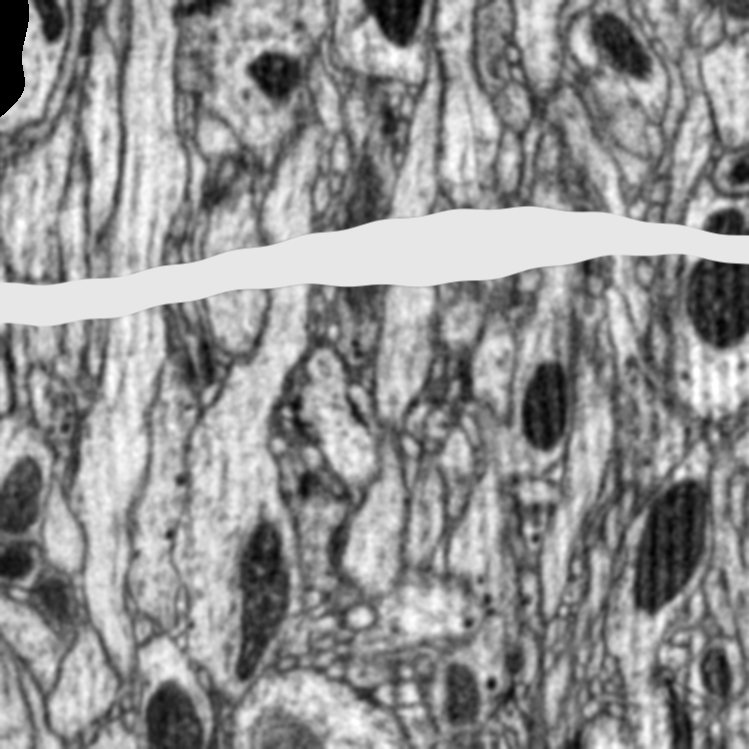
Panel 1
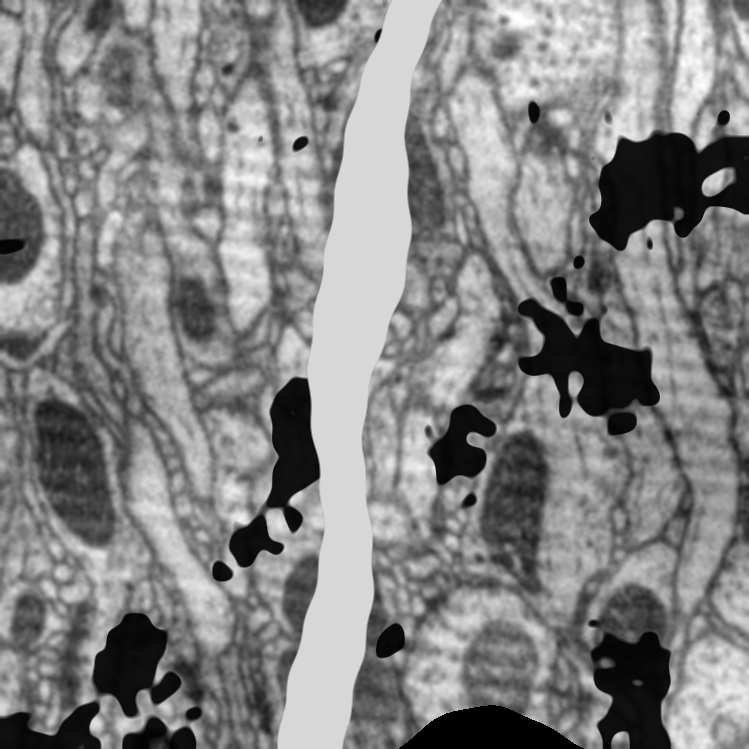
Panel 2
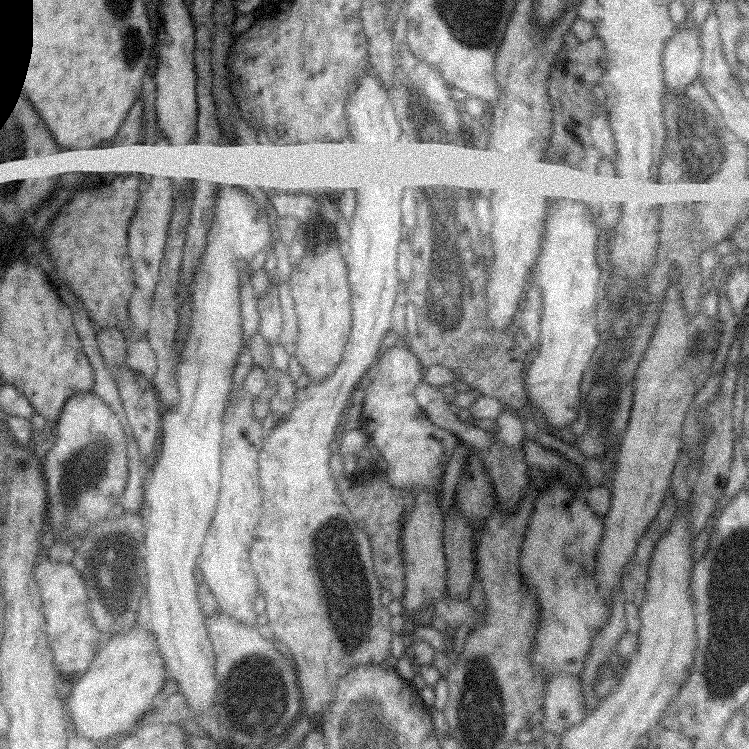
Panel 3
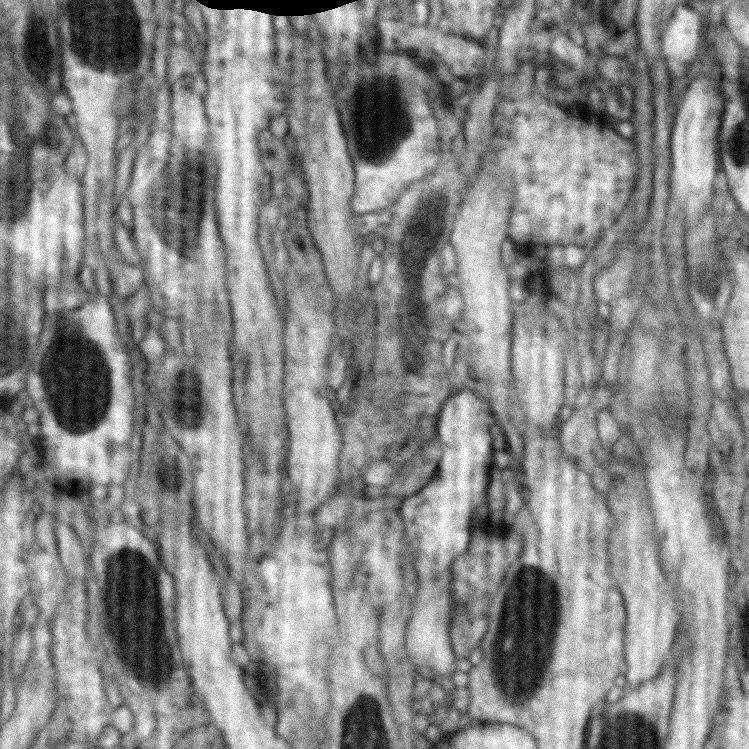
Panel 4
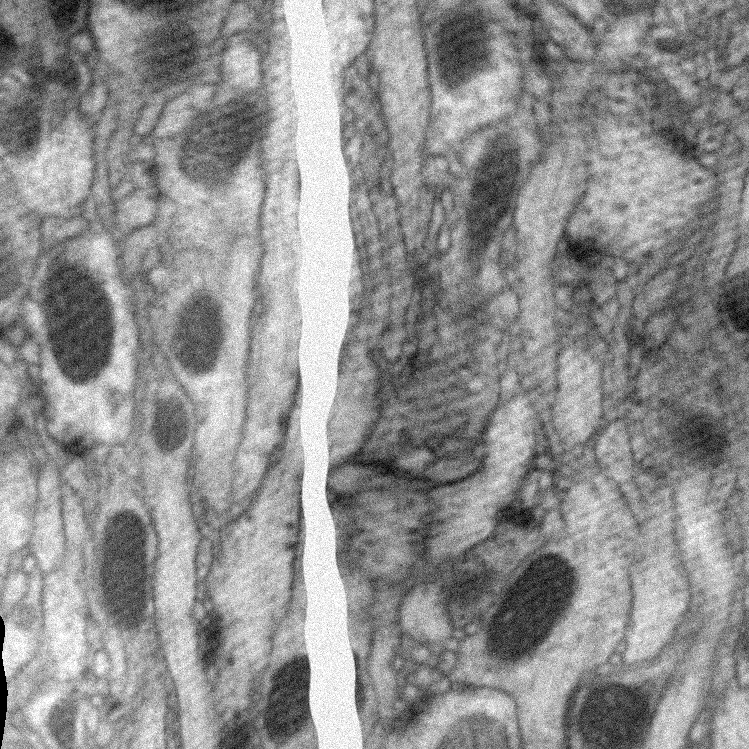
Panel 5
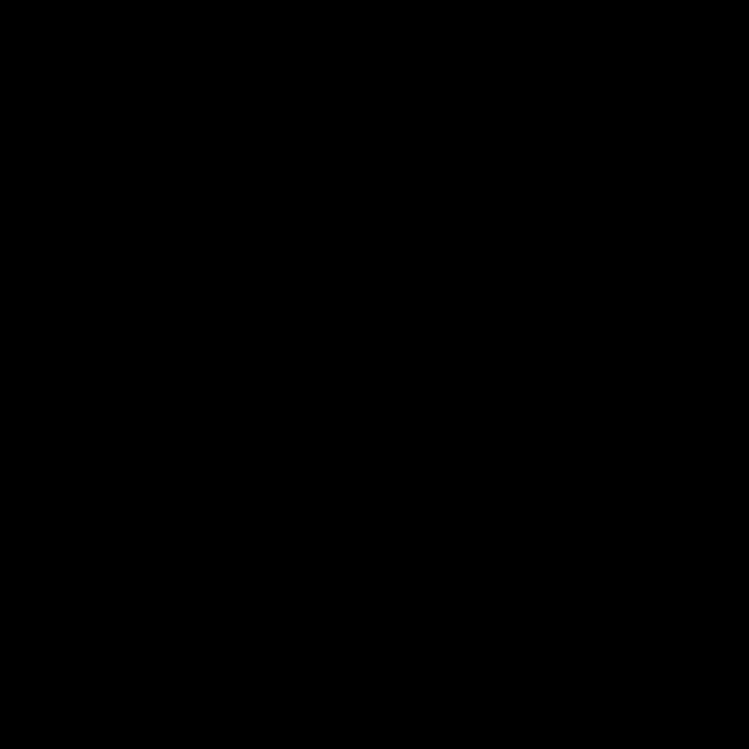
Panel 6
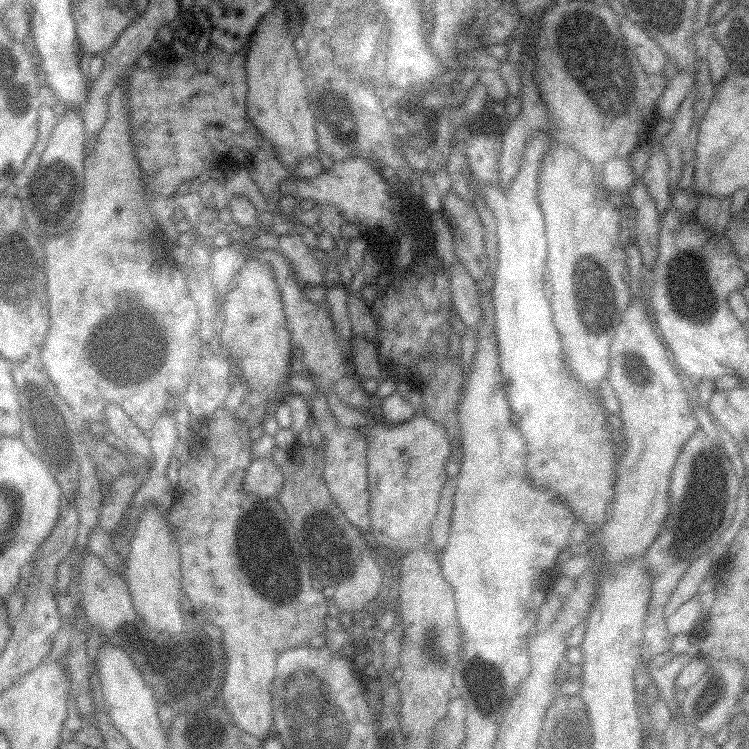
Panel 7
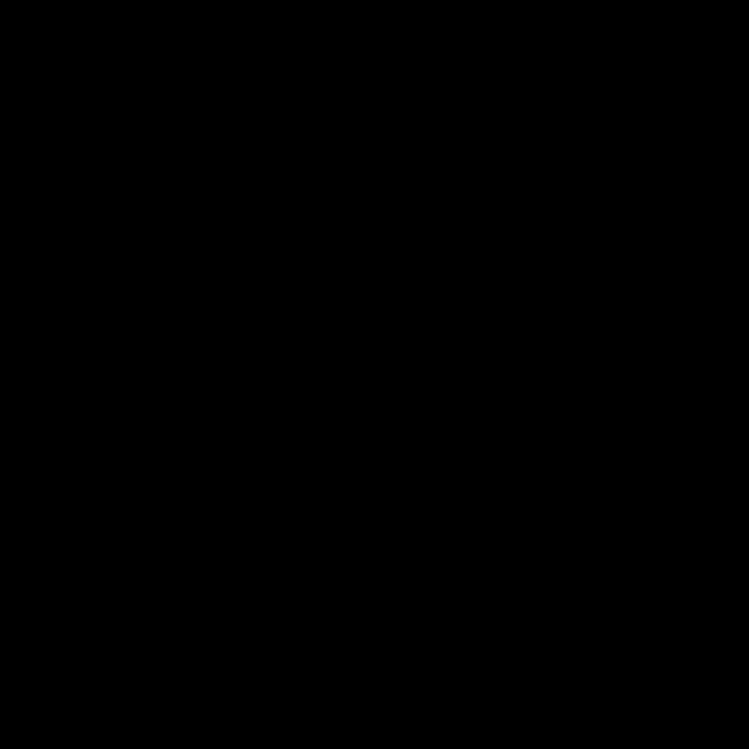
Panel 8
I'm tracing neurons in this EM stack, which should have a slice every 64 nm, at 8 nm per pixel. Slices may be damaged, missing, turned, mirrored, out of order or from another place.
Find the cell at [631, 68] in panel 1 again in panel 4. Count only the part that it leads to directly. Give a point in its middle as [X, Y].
[148, 166]

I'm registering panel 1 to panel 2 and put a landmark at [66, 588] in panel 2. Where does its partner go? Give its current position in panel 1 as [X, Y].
[678, 651]

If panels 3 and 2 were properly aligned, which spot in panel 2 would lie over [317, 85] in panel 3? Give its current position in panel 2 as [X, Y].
[536, 56]

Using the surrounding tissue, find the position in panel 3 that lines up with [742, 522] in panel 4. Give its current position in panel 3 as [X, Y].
[134, 451]

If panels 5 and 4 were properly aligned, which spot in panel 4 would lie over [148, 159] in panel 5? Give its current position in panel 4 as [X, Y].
[128, 220]

